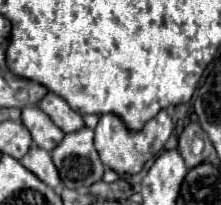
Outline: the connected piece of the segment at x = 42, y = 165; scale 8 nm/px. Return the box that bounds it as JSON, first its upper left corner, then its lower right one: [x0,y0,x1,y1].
[21,145,61,189]

